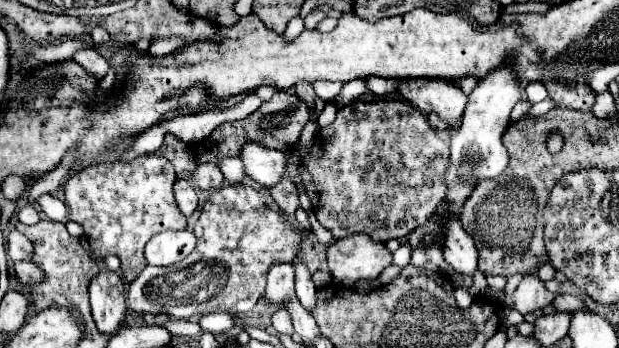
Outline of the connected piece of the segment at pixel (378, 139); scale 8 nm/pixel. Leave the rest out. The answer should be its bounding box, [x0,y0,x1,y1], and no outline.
[299,99,449,243]

